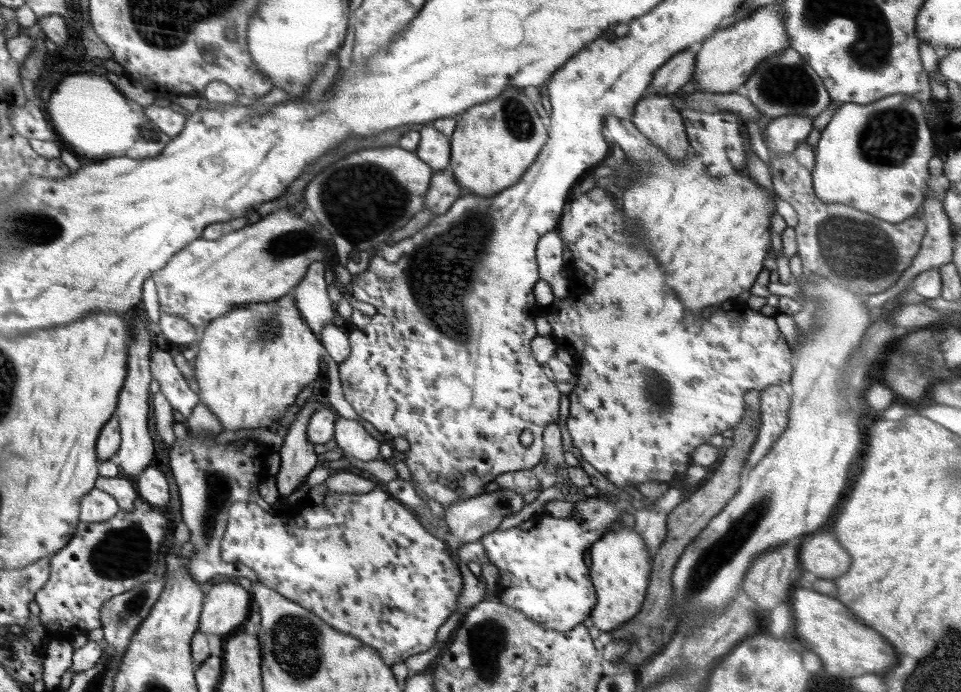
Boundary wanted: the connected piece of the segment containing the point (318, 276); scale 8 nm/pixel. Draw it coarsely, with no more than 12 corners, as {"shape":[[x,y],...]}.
{"shape":[[313,262],[292,290],[318,338],[338,321],[323,263]]}

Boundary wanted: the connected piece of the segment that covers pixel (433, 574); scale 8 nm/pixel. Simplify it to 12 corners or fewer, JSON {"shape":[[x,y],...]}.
{"shape":[[380,492],[229,510],[221,557],[386,666],[434,646],[449,543]]}

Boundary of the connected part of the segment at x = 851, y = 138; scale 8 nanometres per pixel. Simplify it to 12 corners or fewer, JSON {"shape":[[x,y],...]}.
{"shape":[[847,102],[811,170],[822,202],[919,214],[936,139],[923,103]]}

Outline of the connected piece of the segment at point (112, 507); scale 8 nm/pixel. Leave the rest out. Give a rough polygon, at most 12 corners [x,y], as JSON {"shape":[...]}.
{"shape":[[96,486],[80,498],[80,522],[108,521],[117,500]]}

